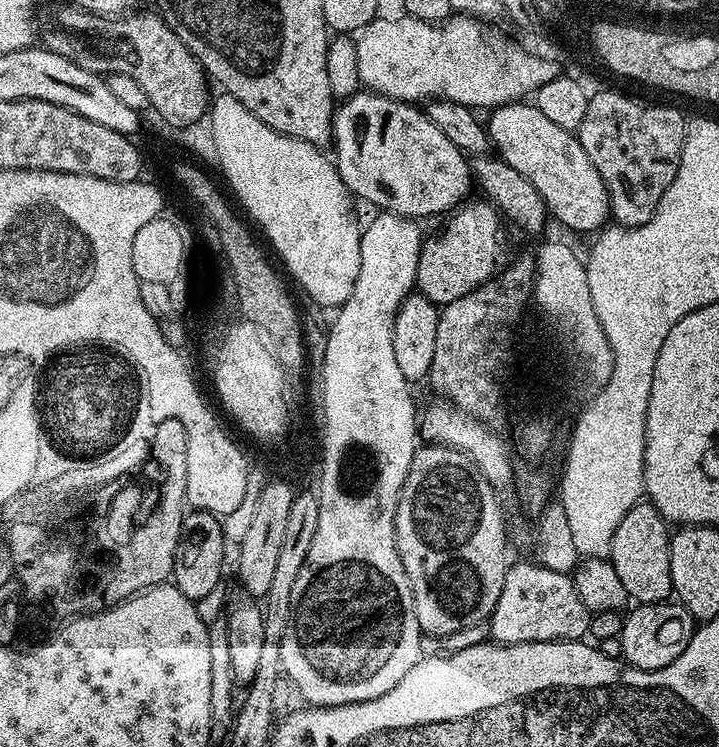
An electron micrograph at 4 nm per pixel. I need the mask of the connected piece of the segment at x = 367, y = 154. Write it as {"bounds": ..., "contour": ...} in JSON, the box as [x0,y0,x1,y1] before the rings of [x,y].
{"bounds":[332,90,474,218],"contour":[[[371,90],[357,92],[335,109],[332,118],[332,144],[336,148],[334,163],[341,182],[353,197],[361,196],[376,210],[395,212],[409,218],[436,216],[439,212],[448,214],[469,199],[468,191],[474,188],[469,157],[454,146],[454,142],[450,142],[434,122],[430,122],[427,111],[420,109],[419,112],[418,109],[402,100],[379,96]]]}

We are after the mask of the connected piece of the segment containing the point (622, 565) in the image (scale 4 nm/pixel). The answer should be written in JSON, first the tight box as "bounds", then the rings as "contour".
{"bounds":[607,502,673,605],"contour":[[[651,502],[635,504],[626,518],[618,522],[618,530],[614,530],[607,559],[612,561],[614,570],[618,570],[618,578],[622,586],[626,586],[626,594],[633,601],[636,600],[637,605],[663,604],[673,595],[669,539],[669,525]]]}

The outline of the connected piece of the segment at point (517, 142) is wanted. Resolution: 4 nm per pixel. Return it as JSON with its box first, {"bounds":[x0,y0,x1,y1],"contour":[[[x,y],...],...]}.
{"bounds":[486,102,610,234],"contour":[[[517,102],[515,104],[502,104],[499,108],[491,109],[489,120],[486,120],[486,131],[491,147],[498,153],[499,159],[504,160],[510,166],[514,166],[514,170],[518,170],[518,174],[522,174],[522,178],[526,178],[526,182],[530,182],[534,186],[534,190],[538,190],[538,194],[542,194],[544,205],[548,207],[551,219],[557,220],[560,224],[565,224],[572,232],[592,232],[596,234],[601,231],[609,223],[610,213],[608,211],[608,191],[602,182],[602,174],[598,174],[598,170],[594,170],[594,162],[590,162],[586,150],[582,150],[579,139],[573,133],[562,130],[562,126],[557,126],[556,123],[550,122],[550,118],[546,118],[546,114],[542,114],[542,110],[536,108],[532,102]]]}

